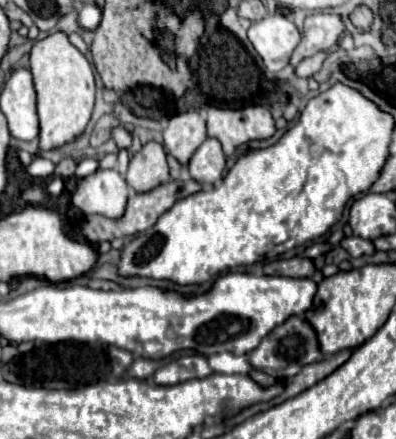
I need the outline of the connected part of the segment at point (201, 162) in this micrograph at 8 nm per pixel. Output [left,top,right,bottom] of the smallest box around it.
[189,138,225,184]

